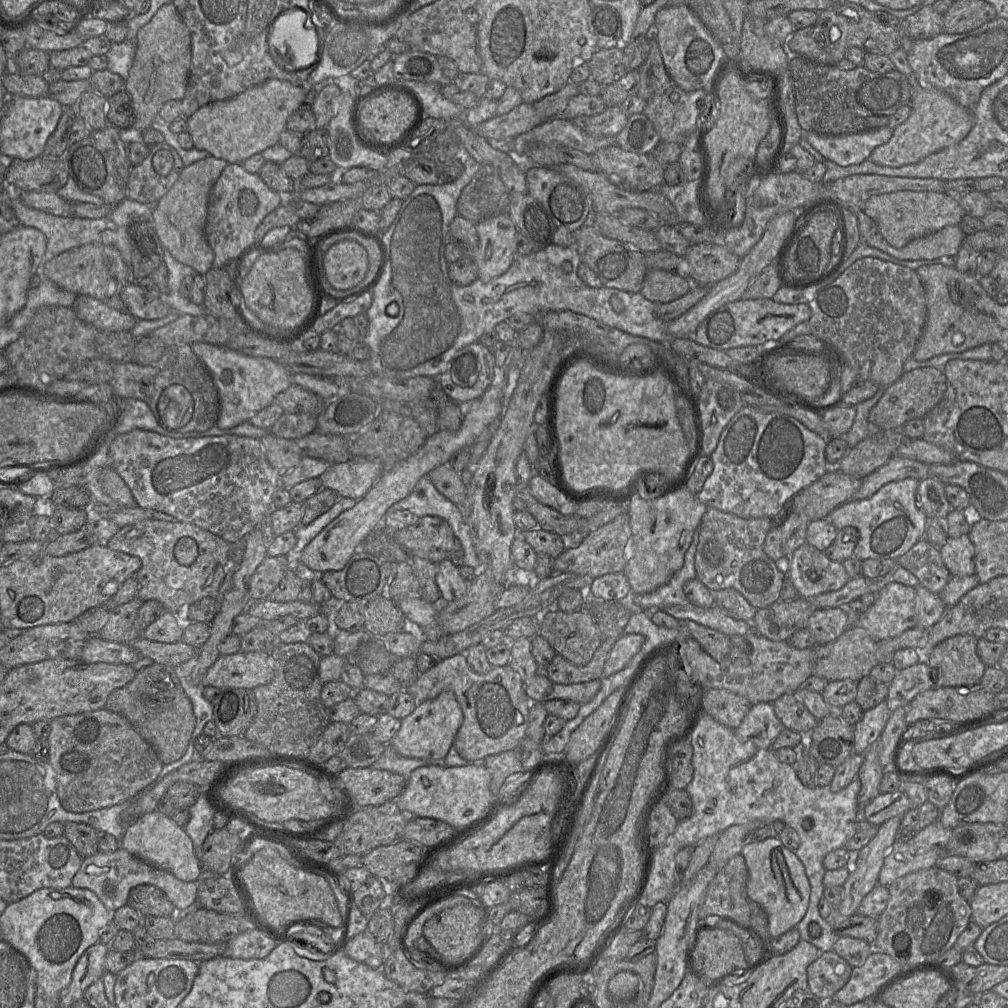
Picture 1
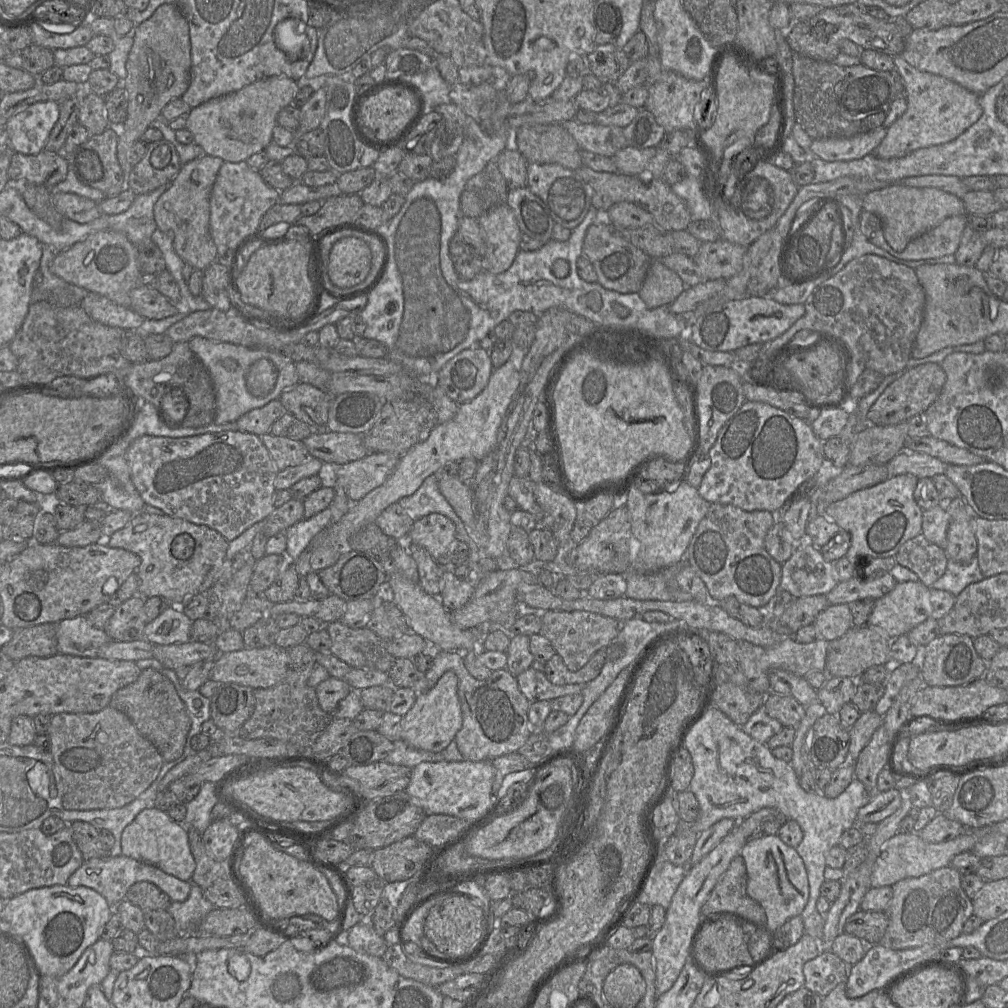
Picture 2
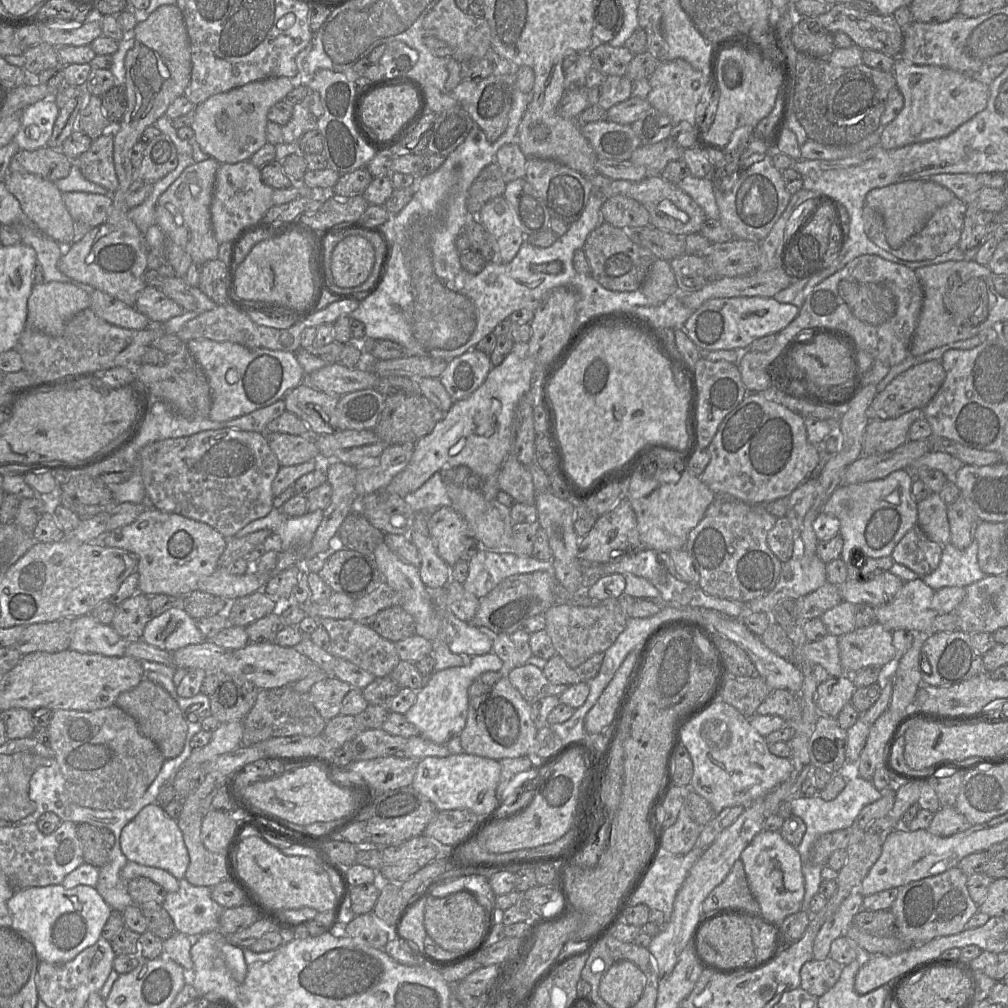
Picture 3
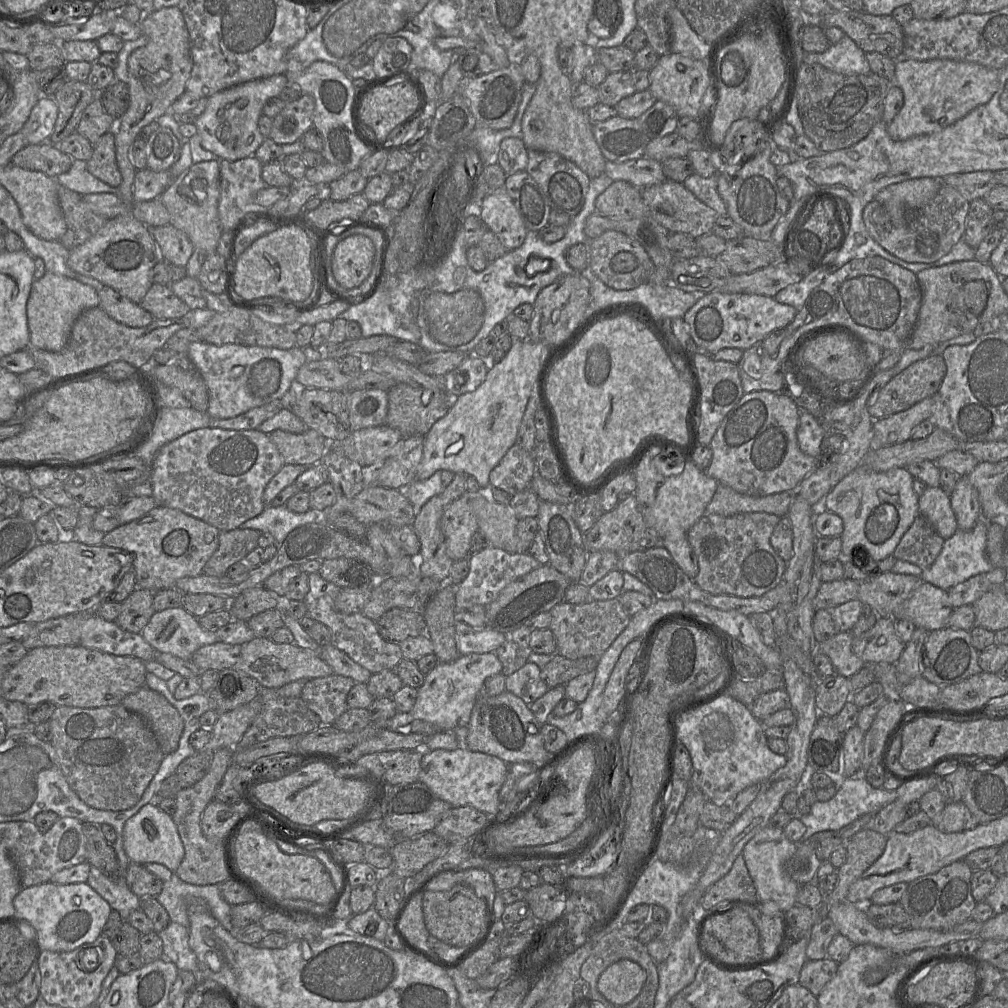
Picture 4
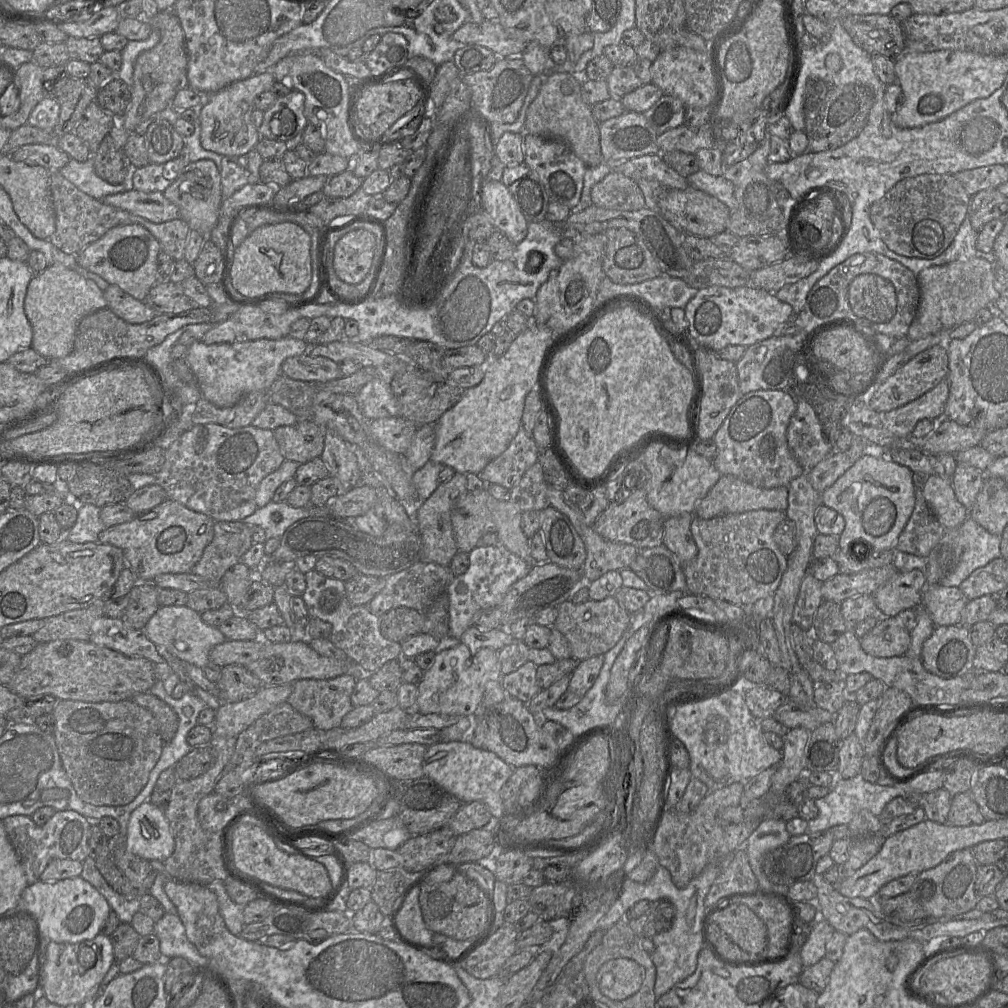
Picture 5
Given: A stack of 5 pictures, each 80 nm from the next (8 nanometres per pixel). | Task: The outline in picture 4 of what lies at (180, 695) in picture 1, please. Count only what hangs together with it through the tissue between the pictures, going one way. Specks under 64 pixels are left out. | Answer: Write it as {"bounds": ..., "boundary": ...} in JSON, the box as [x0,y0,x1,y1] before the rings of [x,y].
{"bounds":[121,685,184,755],"boundary":[[[144,685],[125,696],[121,704],[146,721],[164,755],[177,750],[184,720],[165,696]]]}

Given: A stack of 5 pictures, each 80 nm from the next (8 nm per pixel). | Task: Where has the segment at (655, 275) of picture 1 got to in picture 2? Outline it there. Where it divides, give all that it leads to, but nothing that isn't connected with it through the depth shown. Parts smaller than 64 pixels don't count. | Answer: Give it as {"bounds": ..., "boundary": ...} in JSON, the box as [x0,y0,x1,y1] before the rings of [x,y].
{"bounds":[638,259,685,308],"boundary":[[[654,259],[638,293],[648,308],[657,308],[670,305],[685,287],[676,272],[666,267],[659,259]]]}

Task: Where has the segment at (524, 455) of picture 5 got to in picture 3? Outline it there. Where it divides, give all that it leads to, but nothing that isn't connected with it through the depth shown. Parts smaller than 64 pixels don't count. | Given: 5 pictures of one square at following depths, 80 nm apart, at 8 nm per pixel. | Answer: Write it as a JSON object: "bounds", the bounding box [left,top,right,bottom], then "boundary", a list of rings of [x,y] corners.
{"bounds":[498,453,537,505],"boundary":[[[513,453],[507,456],[498,472],[498,485],[499,489],[511,495],[515,502],[535,505],[537,492],[530,470],[520,463]]]}

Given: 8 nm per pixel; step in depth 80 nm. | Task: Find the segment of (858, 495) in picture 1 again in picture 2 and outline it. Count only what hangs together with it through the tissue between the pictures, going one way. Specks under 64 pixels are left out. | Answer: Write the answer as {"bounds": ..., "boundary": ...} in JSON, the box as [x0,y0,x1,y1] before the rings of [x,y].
{"bounds":[887,451,948,479],"boundary":[[[901,451],[887,464],[888,476],[913,475],[918,479],[944,474],[948,464],[928,454]]]}

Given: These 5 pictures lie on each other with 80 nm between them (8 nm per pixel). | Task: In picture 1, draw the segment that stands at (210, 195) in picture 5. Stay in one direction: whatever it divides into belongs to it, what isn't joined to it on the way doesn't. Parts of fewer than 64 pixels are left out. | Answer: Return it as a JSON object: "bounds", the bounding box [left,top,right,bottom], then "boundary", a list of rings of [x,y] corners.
{"bounds":[152,156,228,275],"boundary":[[[208,156],[184,167],[177,181],[157,202],[152,212],[162,248],[168,249],[176,260],[202,275],[212,268],[214,261],[214,252],[205,236],[209,195],[228,164],[223,159]]]}

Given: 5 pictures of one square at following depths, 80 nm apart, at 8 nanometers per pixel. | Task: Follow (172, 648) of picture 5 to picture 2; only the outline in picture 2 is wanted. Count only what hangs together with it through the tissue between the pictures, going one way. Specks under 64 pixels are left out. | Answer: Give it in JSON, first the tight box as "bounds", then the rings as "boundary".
{"bounds":[144,605,192,645],"boundary":[[[170,605],[156,619],[147,623],[144,639],[154,645],[188,642],[191,640],[192,622],[180,606]]]}

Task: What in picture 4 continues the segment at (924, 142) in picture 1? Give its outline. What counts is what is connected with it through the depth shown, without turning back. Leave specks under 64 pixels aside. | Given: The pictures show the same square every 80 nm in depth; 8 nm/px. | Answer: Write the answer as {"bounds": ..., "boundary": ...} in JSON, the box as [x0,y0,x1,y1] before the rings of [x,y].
{"bounds":[887,58,1000,141],"boundary":[[[900,58],[895,62],[896,84],[904,94],[904,104],[887,124],[887,132],[895,141],[940,132],[962,119],[980,105],[988,103],[999,88],[1000,70],[973,62],[949,59],[918,61]]]}

